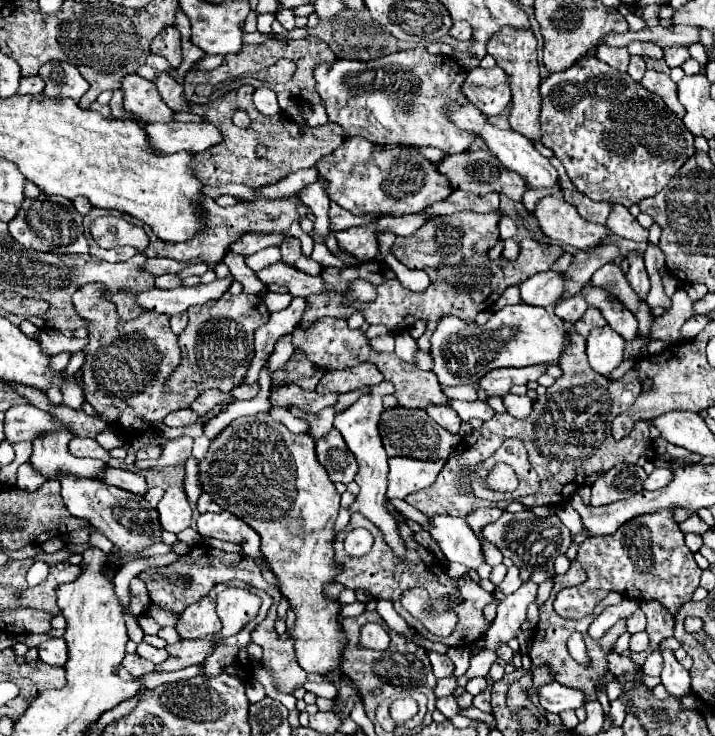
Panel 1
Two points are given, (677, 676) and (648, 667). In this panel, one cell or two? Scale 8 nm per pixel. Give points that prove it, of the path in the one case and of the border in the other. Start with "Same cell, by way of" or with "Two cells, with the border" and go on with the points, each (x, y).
Two cells, with the border (659, 650), (661, 651), (661, 656), (663, 657), (663, 669), (660, 676)

